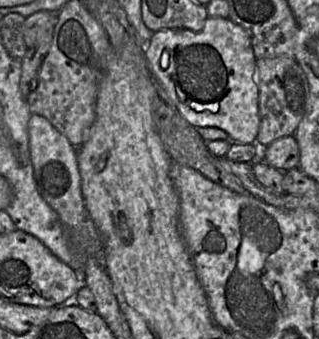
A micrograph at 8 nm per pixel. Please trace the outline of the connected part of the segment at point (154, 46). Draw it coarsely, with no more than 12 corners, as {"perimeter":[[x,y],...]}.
{"perimeter":[[161,29],[146,58],[181,116],[234,143],[259,131],[247,32]]}

